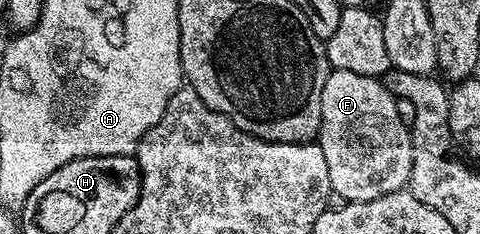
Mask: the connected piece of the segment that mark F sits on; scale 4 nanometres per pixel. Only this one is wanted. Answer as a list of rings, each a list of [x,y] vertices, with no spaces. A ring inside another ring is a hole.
[[[341,70],[329,73],[326,84],[322,84],[322,124],[318,143],[326,158],[332,193],[344,202],[378,200],[378,196],[398,192],[408,185],[412,163],[412,131],[409,123],[398,116],[396,98],[391,89],[379,78],[358,76],[358,72]]]

